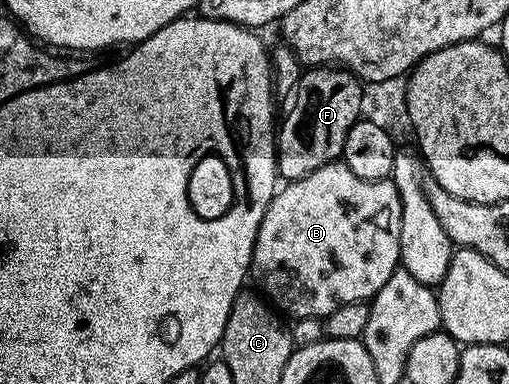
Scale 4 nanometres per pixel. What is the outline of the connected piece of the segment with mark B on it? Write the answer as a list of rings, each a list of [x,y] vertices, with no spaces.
[[[334,162],[327,166],[319,166],[311,174],[307,174],[298,180],[290,180],[284,186],[278,187],[273,193],[273,200],[267,206],[267,214],[263,214],[263,222],[259,222],[259,230],[253,247],[253,263],[251,265],[251,280],[258,284],[267,297],[268,303],[278,313],[286,312],[289,318],[307,318],[316,316],[324,318],[329,316],[339,306],[359,304],[372,300],[373,295],[383,290],[383,282],[391,278],[391,274],[400,265],[401,251],[399,250],[399,218],[401,217],[401,203],[399,202],[399,190],[393,185],[392,179],[368,180],[351,174],[351,170],[343,162]]]

